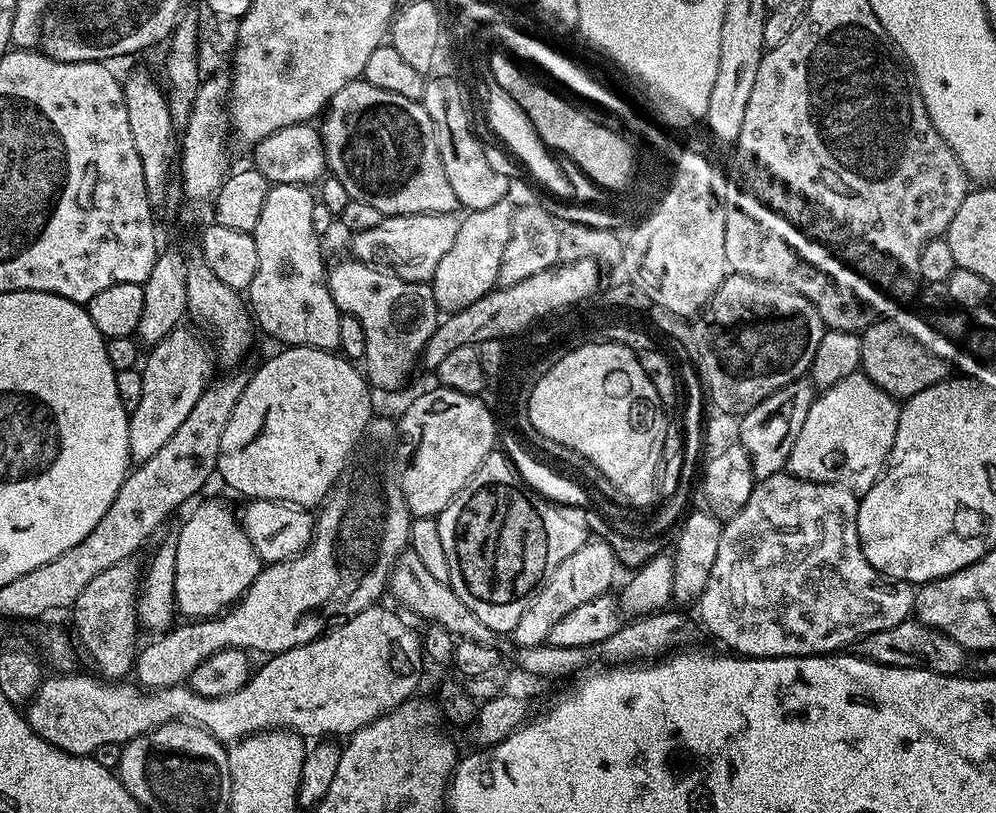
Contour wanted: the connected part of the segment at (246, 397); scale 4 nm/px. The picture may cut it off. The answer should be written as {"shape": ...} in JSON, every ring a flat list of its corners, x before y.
{"shape":[[291,346,280,351,284,352,270,357,256,373,253,371,249,375,246,390,242,398,238,398,238,406,234,406,234,414,230,414,230,422,226,422,226,430,220,439,220,457,216,463,216,472,234,491,241,492,248,500,285,500,312,510,327,500,330,490,336,485,340,473,344,471,349,456,360,443,360,437,363,436,369,420,373,419,371,396,373,393,370,391,365,373,356,372,357,365,335,351,326,348,293,348]]}

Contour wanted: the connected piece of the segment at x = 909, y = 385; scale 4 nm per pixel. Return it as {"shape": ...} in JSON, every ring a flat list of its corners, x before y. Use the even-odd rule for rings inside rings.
{"shape":[[894,312,864,329,860,336,860,368,882,390,897,398,907,398,939,380,949,379,951,372,948,371,958,360,958,341,965,335,964,324,956,316,944,316,948,314]]}

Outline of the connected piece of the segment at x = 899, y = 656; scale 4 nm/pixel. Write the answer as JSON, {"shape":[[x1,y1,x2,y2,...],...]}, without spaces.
{"shape":[[909,618,890,626,890,630,878,630,863,637,858,644,859,655,866,660,891,668,921,668,943,676,959,676,965,671,970,653,954,638,926,626,922,621]]}

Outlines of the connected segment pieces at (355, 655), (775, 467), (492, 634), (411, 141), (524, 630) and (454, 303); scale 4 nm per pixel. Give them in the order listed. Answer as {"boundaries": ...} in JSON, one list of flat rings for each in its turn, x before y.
{"boundaries":[[[373,606,362,610,357,616,347,617,336,626,341,628,333,627,308,644,299,644,296,648,269,655,265,659,268,661,257,672,255,669,241,688,222,698,205,698,184,684,143,692,135,683,105,682,95,675,55,674,49,680,47,677,28,701,26,719,33,732,72,756,92,756,98,746,106,746,106,742,123,746,143,732,169,724,171,720,197,724,225,746,243,740,245,736,273,730,296,732,305,738,344,738,385,716,387,712,392,712,409,699,420,684,421,637,390,609,380,607]],[[801,378,782,386,782,390,774,390,774,394,770,394,770,398,758,402,758,406,754,406,754,410,739,417,738,442,750,454,752,475,756,477,757,481,770,478,787,469,790,450,794,450,794,442,798,442,798,433,802,431,802,422,806,422,806,414,810,410,813,399,812,380]],[[410,548,405,549,396,560,388,590,400,603,424,618,424,621,443,626,453,637,477,642,479,645,487,646,497,652,502,652,505,646,508,646,501,633,490,630,484,622,480,622,478,618,474,617,470,608,454,594,450,584,438,582,432,574,427,573,426,566,423,565,418,554,414,554]],[[361,78,334,94,318,131,327,171,346,186,349,201,369,204,381,217,455,213,460,208,438,158,430,114,419,100,378,90]],[[592,538,585,539,584,544,578,546,578,550,574,550,574,554,570,554,570,558,566,558,566,562,559,564,553,570,552,575,540,585,538,591,533,595,526,614,522,614,522,618,518,618,518,626,514,626,514,630,510,633,511,643,516,648,547,644,550,630,554,630,554,625,565,614,570,614,570,610,575,610,576,607,590,602,590,598,598,598,605,595,611,589,608,587,615,582,616,572,618,573,618,565,614,558,614,550,610,550,608,543,602,538,596,538,596,540,592,540]],[[511,199,503,200,486,210,468,212,461,219,458,238,454,238,454,246,446,250,442,262,438,262,438,270,434,270,430,281,436,307,441,313,451,314,462,310,497,287,499,262,511,238,512,203]]]}

